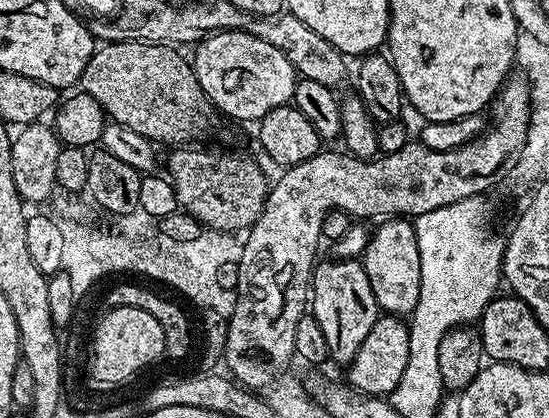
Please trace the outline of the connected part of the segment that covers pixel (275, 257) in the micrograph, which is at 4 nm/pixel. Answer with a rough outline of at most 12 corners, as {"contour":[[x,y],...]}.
{"contour":[[515,73],[478,139],[320,150],[270,184],[237,264],[226,370],[270,388],[323,216],[416,217],[490,192],[530,129]]}

